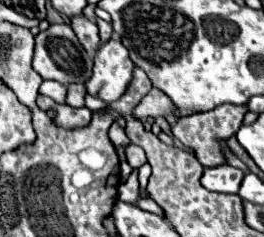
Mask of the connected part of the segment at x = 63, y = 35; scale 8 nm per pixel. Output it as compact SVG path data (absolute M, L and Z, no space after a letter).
M50 25L46 31L40 31L36 35L36 51L32 69L38 71L42 79L52 79L62 85L70 83L86 83L92 73L92 57L88 57L86 49L78 41L76 33L70 29L70 25Z

